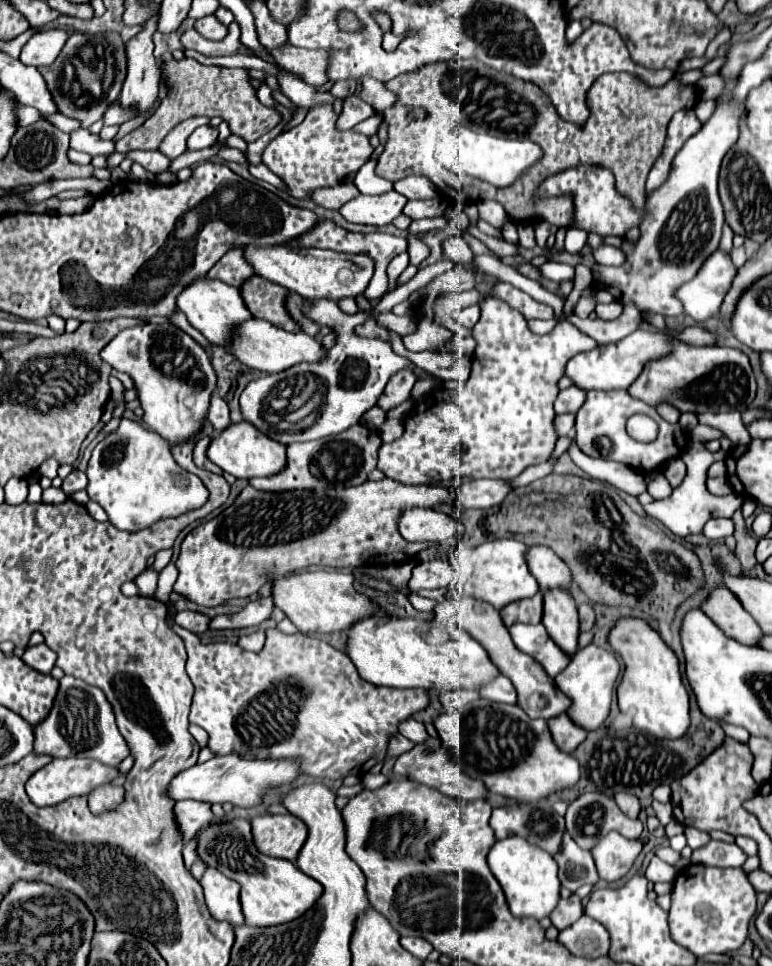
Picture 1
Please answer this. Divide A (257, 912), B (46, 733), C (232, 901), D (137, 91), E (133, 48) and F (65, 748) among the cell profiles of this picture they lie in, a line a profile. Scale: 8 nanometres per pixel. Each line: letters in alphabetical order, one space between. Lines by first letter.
A
B F
C
D E

